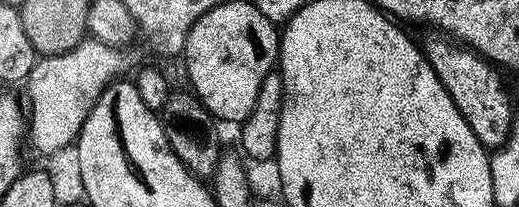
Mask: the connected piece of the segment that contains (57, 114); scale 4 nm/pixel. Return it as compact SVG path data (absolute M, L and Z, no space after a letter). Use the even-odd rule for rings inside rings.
M86 37L70 52L38 58L27 80L27 143L41 155L53 155L72 144L87 121L95 101L125 67L120 50Z

